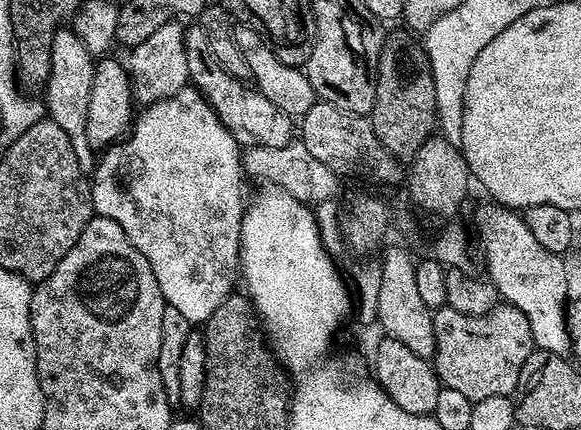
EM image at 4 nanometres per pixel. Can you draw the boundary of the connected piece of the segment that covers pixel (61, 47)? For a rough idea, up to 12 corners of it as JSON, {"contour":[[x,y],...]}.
{"contour":[[72,28],[51,43],[44,86],[48,116],[71,139],[81,168],[87,141],[93,54]]}

